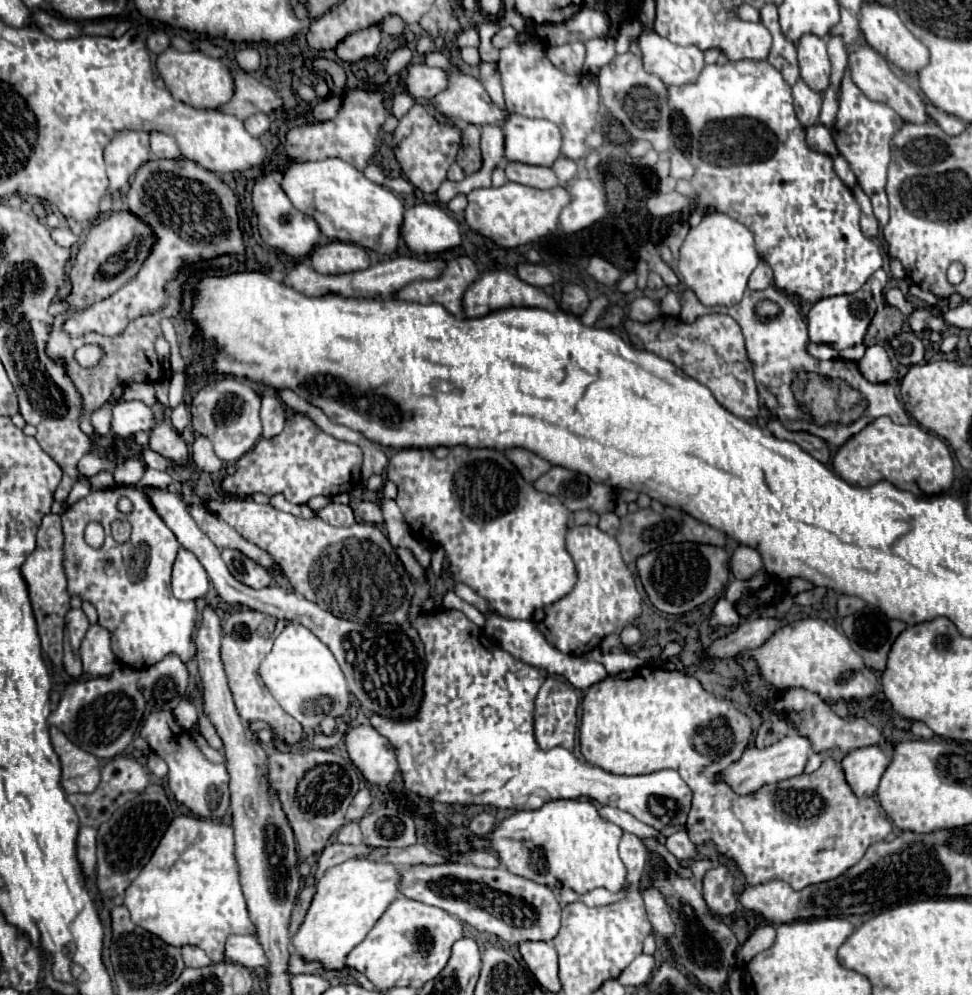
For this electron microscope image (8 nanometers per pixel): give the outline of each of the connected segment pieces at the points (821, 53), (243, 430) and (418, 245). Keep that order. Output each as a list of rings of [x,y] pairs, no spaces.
[[[802,35],[798,41],[800,77],[814,91],[824,91],[830,79],[830,59],[826,53],[826,39],[818,35]]]
[[[216,379],[204,385],[192,399],[192,425],[196,433],[206,435],[214,443],[216,455],[226,461],[238,461],[246,451],[250,451],[262,437],[262,423],[260,423],[260,397],[258,393],[236,381],[236,379]]]
[[[420,203],[406,209],[400,235],[416,255],[438,255],[462,243],[457,222],[439,204]]]

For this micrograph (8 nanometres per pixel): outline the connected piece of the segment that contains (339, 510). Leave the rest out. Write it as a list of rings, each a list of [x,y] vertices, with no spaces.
[[[328,503],[324,509],[318,509],[316,515],[326,521],[328,525],[352,525],[354,523],[354,513],[348,505],[342,505],[342,503]]]

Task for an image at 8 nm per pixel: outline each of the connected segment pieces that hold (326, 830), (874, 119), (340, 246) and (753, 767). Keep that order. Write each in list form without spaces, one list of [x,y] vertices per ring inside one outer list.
[[[322,749],[306,753],[274,751],[270,755],[270,781],[280,793],[284,811],[296,835],[298,853],[304,857],[322,853],[328,839],[344,825],[344,813],[360,789],[360,777],[354,763],[338,753]]]
[[[844,75],[842,93],[840,93],[840,109],[838,109],[836,123],[832,127],[832,135],[834,135],[838,151],[850,163],[858,179],[858,185],[870,197],[874,215],[880,221],[880,225],[886,225],[890,217],[884,185],[886,185],[886,169],[890,163],[890,139],[900,129],[900,125],[902,125],[902,119],[898,117],[898,113],[894,113],[884,103],[874,103],[866,99],[866,95],[852,83],[850,75]]]
[[[331,241],[322,247],[316,247],[310,259],[312,259],[312,267],[324,275],[362,271],[370,265],[364,247],[342,241]]]
[[[792,733],[780,741],[776,741],[774,745],[766,747],[766,749],[758,749],[758,747],[748,747],[742,755],[740,761],[736,761],[734,765],[730,765],[724,773],[726,783],[740,795],[748,795],[754,793],[756,789],[760,789],[766,783],[778,783],[782,779],[788,777],[796,777],[804,773],[804,767],[808,763],[808,757],[812,753],[812,743],[808,737],[802,737],[798,733]]]

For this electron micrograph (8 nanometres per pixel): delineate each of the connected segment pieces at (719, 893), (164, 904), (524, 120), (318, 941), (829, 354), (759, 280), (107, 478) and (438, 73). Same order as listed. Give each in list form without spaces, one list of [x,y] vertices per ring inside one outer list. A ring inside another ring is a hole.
[[[724,865],[710,869],[704,875],[704,901],[708,905],[710,915],[714,917],[732,917],[738,901],[736,895],[732,891],[734,885],[734,877],[728,873],[728,869]]]
[[[176,817],[168,831],[164,833],[158,849],[154,851],[142,873],[130,883],[124,895],[124,907],[130,911],[132,921],[142,925],[142,929],[162,937],[162,941],[182,947],[196,945],[208,953],[208,957],[218,963],[224,961],[224,941],[228,935],[250,935],[254,925],[248,917],[246,901],[238,883],[238,865],[234,859],[234,835],[232,827],[222,821],[198,819],[198,817]]]
[[[508,115],[504,121],[506,161],[552,167],[560,157],[560,129],[546,119]]]
[[[348,859],[342,865],[330,867],[324,877],[316,883],[316,895],[312,899],[312,905],[298,929],[298,933],[292,937],[292,945],[296,947],[296,953],[304,961],[318,961],[322,963],[324,971],[342,971],[346,967],[346,955],[368,935],[368,931],[374,927],[374,923],[380,919],[380,915],[386,911],[386,907],[400,895],[398,893],[398,881],[400,873],[390,863],[370,863],[366,859]]]
[[[810,343],[808,347],[808,353],[816,359],[836,359],[838,357],[838,351],[832,349],[830,345],[818,345],[818,343]]]
[[[760,261],[758,267],[754,269],[754,273],[750,275],[748,287],[750,289],[766,289],[768,285],[772,285],[772,269],[766,261]]]
[[[98,473],[98,475],[90,477],[90,483],[92,483],[92,489],[108,489],[108,487],[114,487],[112,473]]]
[[[426,63],[420,65],[408,65],[406,77],[404,77],[408,93],[416,101],[428,101],[442,89],[446,89],[446,71],[444,69],[432,69]]]

